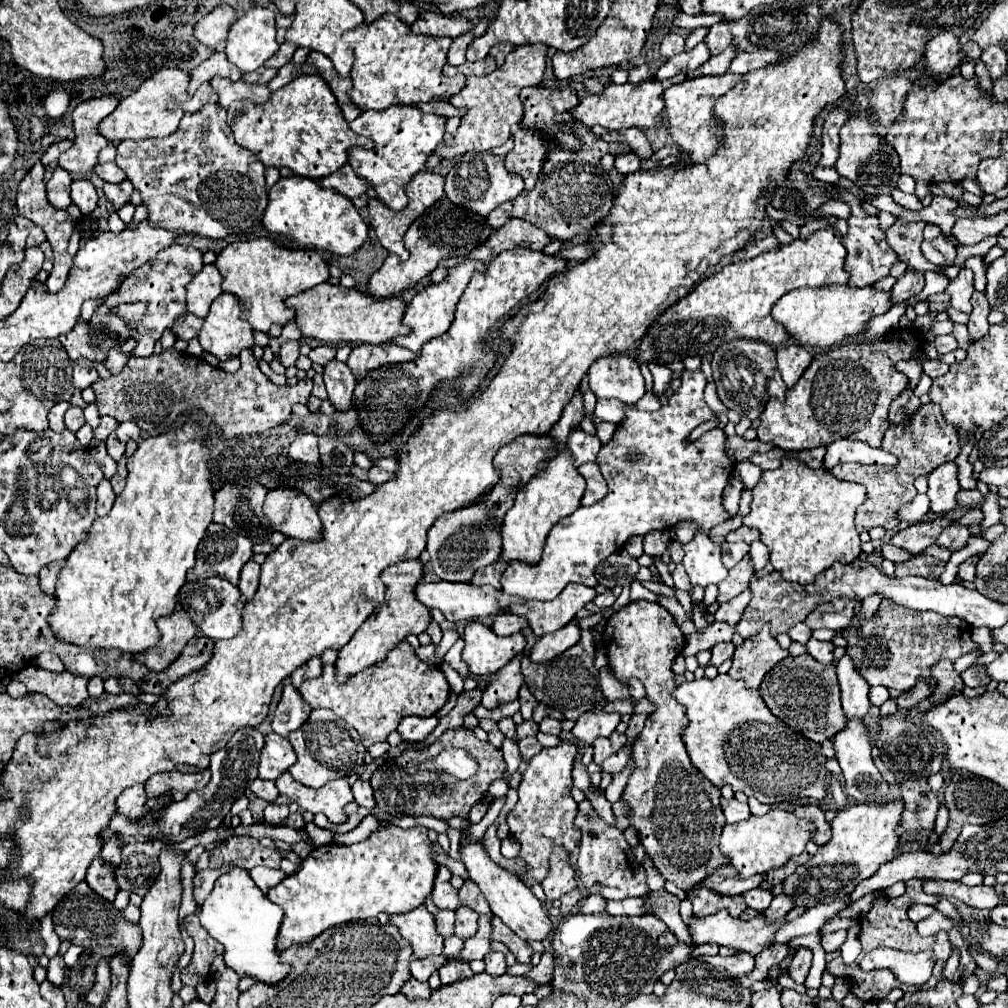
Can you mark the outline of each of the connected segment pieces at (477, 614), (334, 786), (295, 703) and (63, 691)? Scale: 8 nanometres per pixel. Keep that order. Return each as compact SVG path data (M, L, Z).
M420 581L414 589L414 595L428 609L440 609L448 621L472 621L472 619L488 617L488 615L494 615L498 611L506 611L508 603L518 601L516 597L510 597L504 591L494 589L490 585L478 587L474 583L448 583L448 581L436 581L436 583Z
M286 771L276 779L276 787L280 795L286 795L290 801L298 803L302 811L324 813L332 823L344 823L348 819L344 805L352 801L352 791L346 779L334 779L320 789L312 789L294 781Z
M286 685L282 699L280 699L280 703L274 711L274 717L272 717L274 733L286 737L290 731L296 731L298 727L304 725L310 711L312 711L310 705L304 703L298 689L294 685Z
M24 667L20 673L14 675L16 681L22 681L30 693L42 693L50 697L56 705L64 707L78 707L84 699L88 699L86 691L86 677L76 677L68 671L52 673L38 667Z

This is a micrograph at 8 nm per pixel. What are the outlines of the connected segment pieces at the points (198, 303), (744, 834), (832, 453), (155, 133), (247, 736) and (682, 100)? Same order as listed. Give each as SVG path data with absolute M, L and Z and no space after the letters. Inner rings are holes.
M204 265L204 269L186 287L186 309L196 317L206 317L212 301L222 293L222 275L216 265Z
M770 809L766 815L752 815L746 821L726 825L720 833L720 851L730 859L730 865L738 871L740 879L752 877L756 873L766 873L772 867L784 865L792 855L800 855L810 841L812 825L804 819L798 819L794 813L782 809Z
M840 439L834 441L826 447L826 457L824 457L824 469L832 469L838 463L844 461L858 461L858 463L878 463L878 465L892 465L896 463L896 457L882 451L882 449L872 449L866 443L852 441L852 439Z
M162 69L152 79L146 79L136 93L122 99L120 105L98 125L100 135L104 135L110 143L118 143L124 139L146 139L146 137L166 137L178 129L178 123L184 115L182 105L188 101L186 87L190 75L180 69Z
M242 727L236 731L236 735L228 741L228 747L216 751L210 755L210 781L204 789L190 791L184 801L170 803L164 813L158 817L158 825L154 821L138 823L138 819L128 819L124 815L114 815L110 819L108 829L118 835L118 841L122 843L124 837L130 837L134 841L146 841L146 839L168 839L168 841L184 841L192 835L198 835L206 829L220 827L222 819L230 813L232 803L246 793L246 775L248 783L258 777L258 755L264 745L264 735L254 727Z
M724 73L724 75L706 75L706 77L696 77L690 81L684 81L680 85L672 85L664 91L664 103L666 103L666 127L674 139L674 143L678 143L684 151L688 151L690 161L694 163L704 163L708 157L712 157L712 153L716 151L716 147L720 145L720 127L724 127L724 123L720 123L720 119L716 119L716 115L712 115L712 107L716 105L716 99L720 99L728 89L732 89L736 85L736 81L740 79L740 75L732 75L732 73Z

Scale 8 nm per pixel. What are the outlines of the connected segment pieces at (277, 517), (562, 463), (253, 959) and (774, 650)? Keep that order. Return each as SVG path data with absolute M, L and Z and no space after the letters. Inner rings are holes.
M272 489L266 495L264 501L264 515L270 519L272 529L280 531L284 535L290 537L298 537L298 539L320 539L320 519L316 513L316 503L312 503L306 495L302 495L300 491L292 491L292 489Z
M568 449L558 451L554 459L540 463L540 473L536 473L526 485L518 487L514 507L506 513L502 523L502 559L504 561L524 561L538 563L542 555L544 541L550 529L570 513L580 507L580 499L584 495L586 483L584 477L578 475L572 453Z
M234 867L230 873L218 877L212 893L200 907L202 927L224 945L224 961L238 975L250 975L264 983L282 981L290 967L282 965L276 953L276 935L282 923L284 911L272 903L262 889L252 881L246 869Z
M764 625L760 633L748 637L734 651L728 675L732 679L744 679L748 689L758 689L764 675L784 657L788 657L788 651L780 649L778 641L770 635L770 627Z

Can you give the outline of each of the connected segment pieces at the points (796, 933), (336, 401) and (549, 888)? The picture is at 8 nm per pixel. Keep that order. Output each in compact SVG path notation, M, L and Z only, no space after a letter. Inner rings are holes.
M842 895L840 899L836 899L832 903L818 903L818 905L810 907L808 911L804 911L802 915L798 915L794 921L784 923L774 933L772 943L788 943L794 937L802 937L802 935L808 935L812 931L818 931L818 927L822 927L822 923L826 923L828 917L834 917L848 907L850 907L848 895Z
M332 359L330 363L324 365L322 375L324 375L326 389L328 389L328 399L332 401L332 405L338 411L346 411L350 407L352 391L354 391L354 385L356 385L348 365Z
M556 847L556 851L552 853L552 863L550 863L550 873L548 877L542 881L546 899L552 903L556 899L560 899L564 893L576 889L576 877L574 877L574 869L568 863L568 855L564 855L562 849Z

